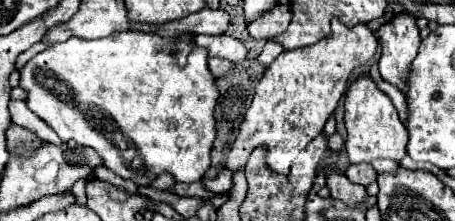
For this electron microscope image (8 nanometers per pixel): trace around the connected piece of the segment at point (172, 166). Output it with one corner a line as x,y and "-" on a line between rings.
118,32
118,34
112,34
108,38
102,38
102,40
82,40
82,38
70,38
66,40
64,44
54,44
50,48
46,48
44,52
36,54
22,70
20,70
20,86
28,92
28,108
40,116
64,142
68,140
74,140
78,142
80,146
90,146
94,148
104,166
108,170
112,170
116,176
124,178
124,180
132,180
136,184
144,184
144,186
150,186
152,180
156,176
160,176
162,172
168,172
174,176
176,182
198,182
202,180
202,176
206,174
206,170
210,168
210,150
212,150
212,144
214,144
214,138
216,138
216,120
214,120
214,106
216,106
216,100
220,96
218,88
216,88
216,80
208,68
208,50
204,48
198,48
194,46
192,48
192,54
188,56
186,64
184,66
178,66
176,58
174,58
174,52
172,50
164,50
162,44
172,44
174,38
160,38
156,34
144,34
144,32

